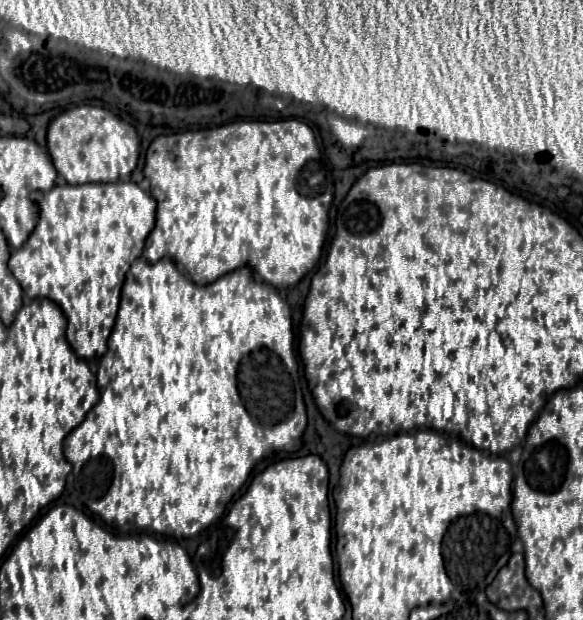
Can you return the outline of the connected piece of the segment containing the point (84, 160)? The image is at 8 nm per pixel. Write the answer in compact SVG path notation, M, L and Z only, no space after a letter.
M94 105L72 107L54 117L48 125L46 141L58 175L70 185L108 183L128 177L134 171L140 155L136 129L108 109Z

